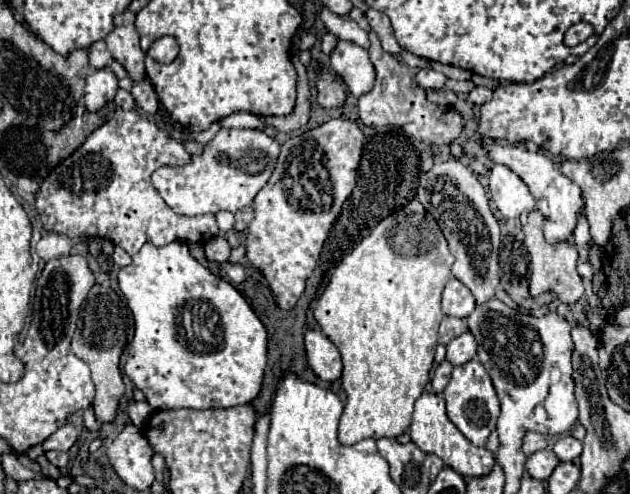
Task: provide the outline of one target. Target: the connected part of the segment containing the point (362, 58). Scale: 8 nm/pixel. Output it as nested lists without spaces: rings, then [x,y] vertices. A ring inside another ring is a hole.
[[[337,41],[335,51],[331,53],[331,65],[355,97],[361,97],[373,87],[373,65],[367,49],[351,41]]]

